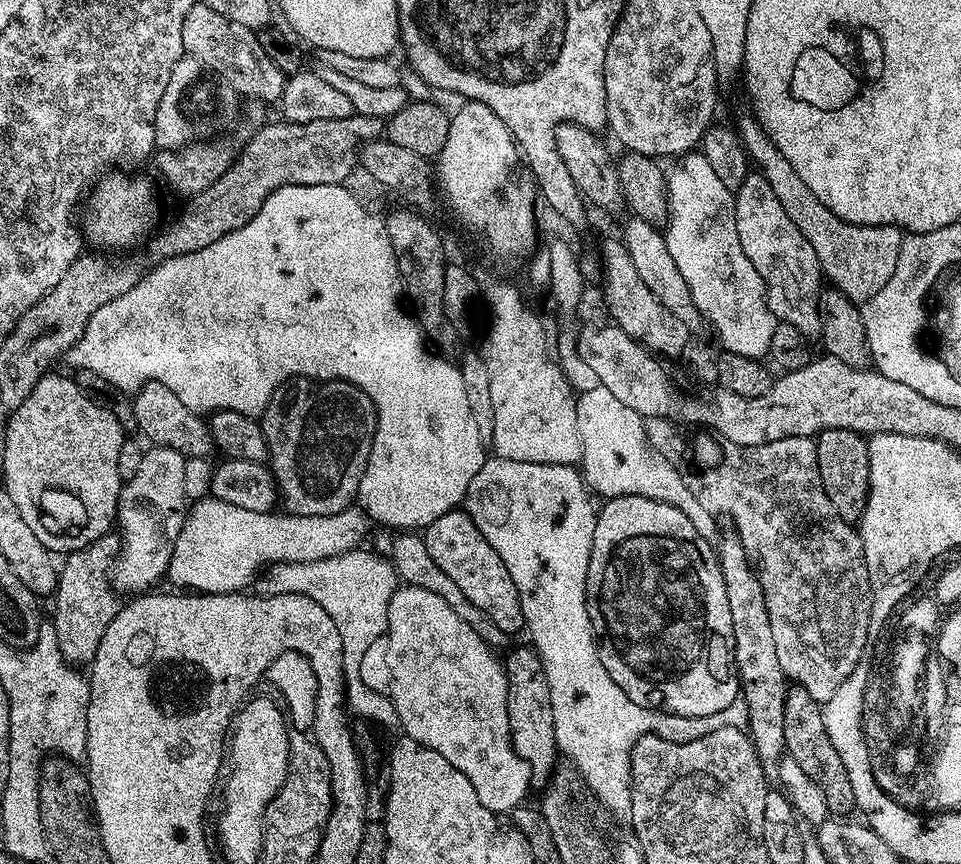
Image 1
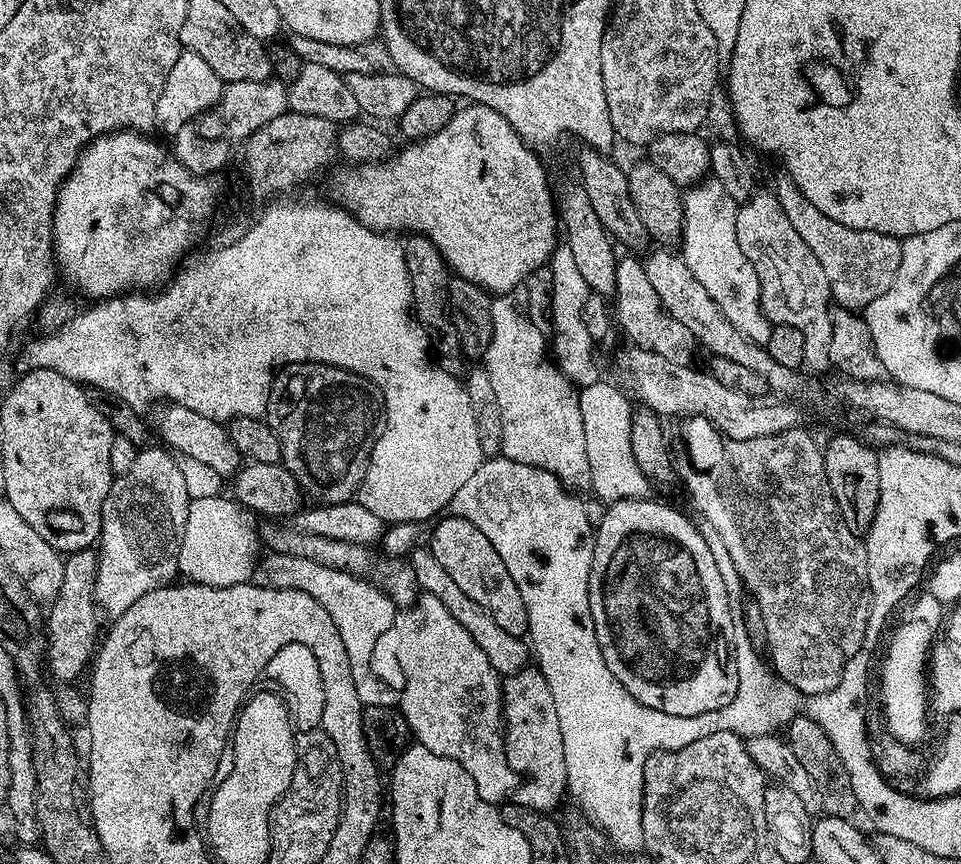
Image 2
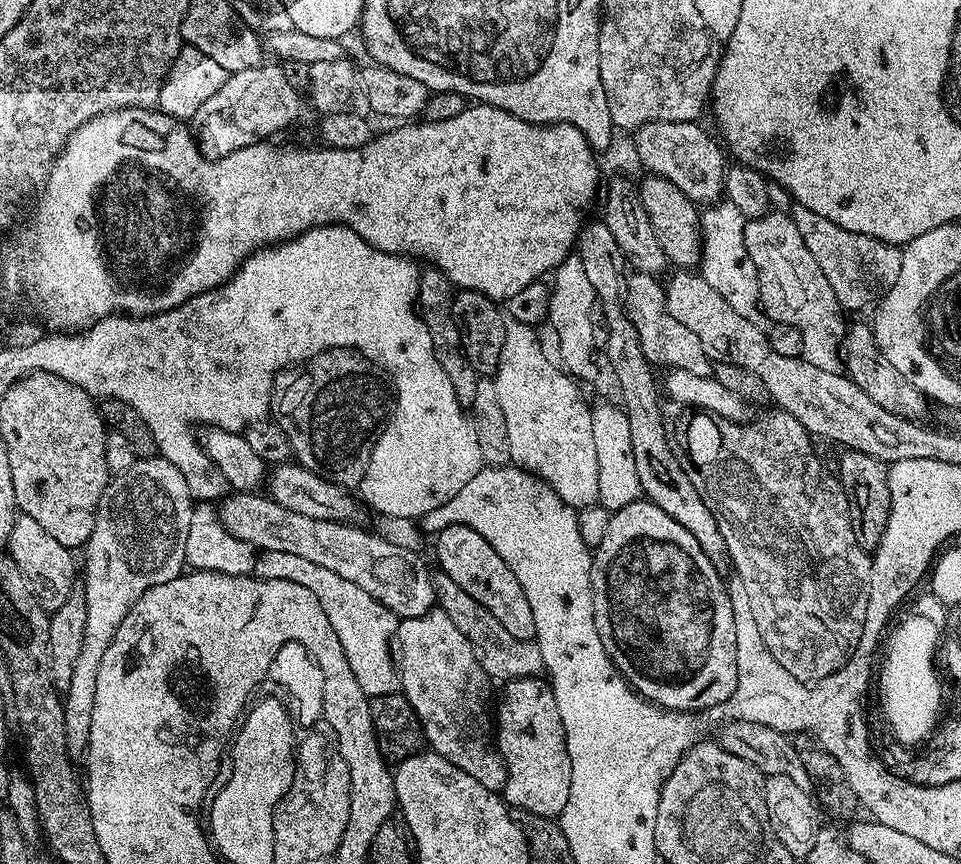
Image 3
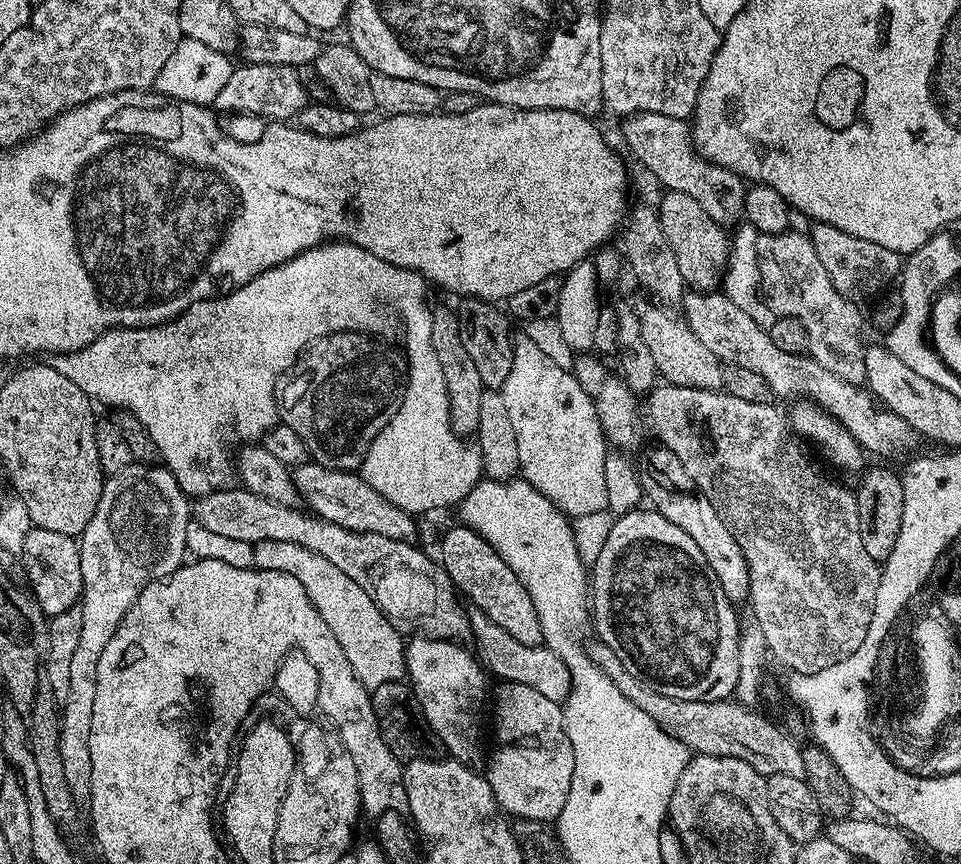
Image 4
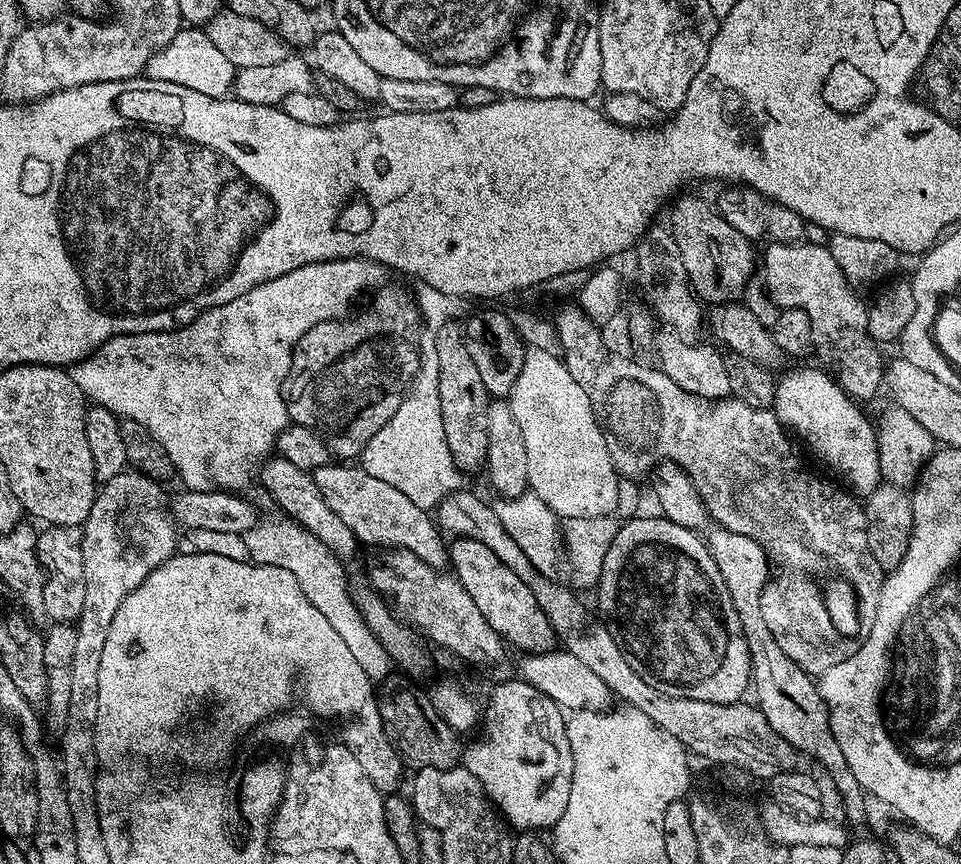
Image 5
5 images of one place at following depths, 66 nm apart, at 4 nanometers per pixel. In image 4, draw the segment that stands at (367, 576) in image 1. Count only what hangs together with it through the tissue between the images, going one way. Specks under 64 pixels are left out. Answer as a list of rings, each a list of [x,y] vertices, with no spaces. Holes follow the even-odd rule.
[[[263,540],[261,544],[253,547],[252,562],[262,570],[278,570],[302,582],[310,602],[319,610],[322,622],[330,626],[334,638],[338,638],[338,646],[342,646],[350,666],[354,666],[354,674],[358,674],[360,680],[378,680],[378,686],[382,686],[386,682],[405,679],[406,644],[401,633],[380,613],[378,606],[366,594],[366,590],[362,590],[358,582],[346,578],[346,574],[342,574],[342,570],[338,570],[334,562],[323,560],[322,554],[305,552],[304,548],[297,544],[269,540]]]

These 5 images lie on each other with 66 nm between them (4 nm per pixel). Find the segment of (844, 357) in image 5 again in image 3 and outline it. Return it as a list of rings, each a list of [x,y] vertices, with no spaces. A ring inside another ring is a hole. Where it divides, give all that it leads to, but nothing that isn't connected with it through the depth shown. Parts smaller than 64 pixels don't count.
[[[769,210],[763,216],[747,221],[744,226],[746,254],[754,262],[754,270],[760,283],[760,304],[772,324],[789,324],[802,334],[803,358],[821,370],[841,371],[842,345],[846,323],[845,309],[841,308],[826,274],[822,274],[818,262],[814,262],[798,226],[794,226],[787,211]]]

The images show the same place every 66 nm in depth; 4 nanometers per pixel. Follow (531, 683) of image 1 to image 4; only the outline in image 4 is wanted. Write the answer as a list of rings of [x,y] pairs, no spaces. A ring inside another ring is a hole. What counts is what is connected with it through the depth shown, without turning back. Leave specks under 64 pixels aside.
[[[505,683],[496,700],[496,744],[486,775],[496,800],[509,817],[556,822],[570,794],[574,750],[566,738],[564,714],[557,701],[530,690],[530,686]]]

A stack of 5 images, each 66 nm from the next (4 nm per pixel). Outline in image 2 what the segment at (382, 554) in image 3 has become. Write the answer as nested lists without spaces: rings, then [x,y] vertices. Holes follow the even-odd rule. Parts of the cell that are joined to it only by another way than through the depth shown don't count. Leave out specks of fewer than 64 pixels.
[[[268,522],[262,528],[262,540],[268,544],[273,553],[282,556],[297,556],[310,562],[318,562],[322,566],[337,568],[343,572],[353,572],[356,576],[362,576],[372,581],[377,588],[381,588],[394,603],[397,609],[403,610],[412,605],[418,595],[418,585],[414,578],[414,570],[407,559],[399,560],[396,556],[375,556],[373,549],[366,544],[351,544],[338,538],[326,538],[322,534],[313,532],[301,532],[295,526],[289,526],[284,522]]]

